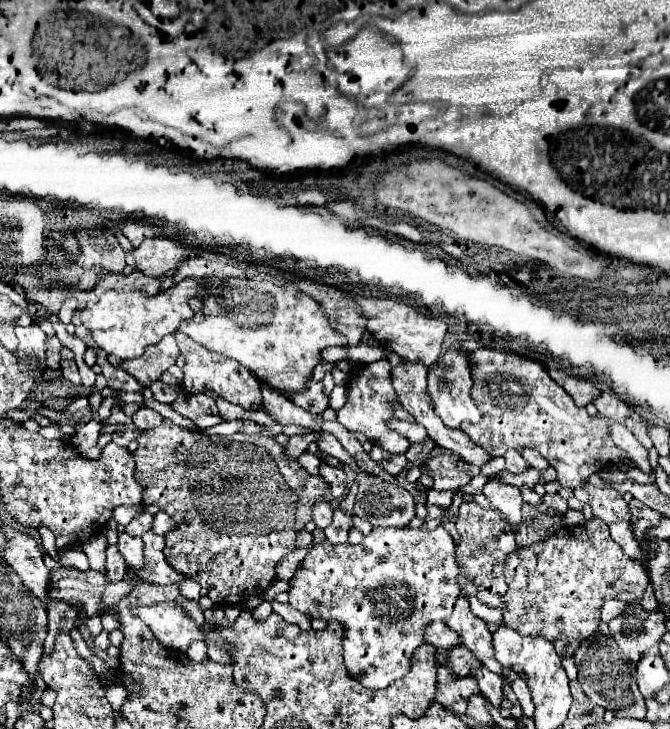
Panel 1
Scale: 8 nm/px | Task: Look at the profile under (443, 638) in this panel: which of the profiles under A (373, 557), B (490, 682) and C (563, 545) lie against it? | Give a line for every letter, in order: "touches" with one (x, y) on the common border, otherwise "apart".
A: touches (428, 624)
B: apart
C: apart

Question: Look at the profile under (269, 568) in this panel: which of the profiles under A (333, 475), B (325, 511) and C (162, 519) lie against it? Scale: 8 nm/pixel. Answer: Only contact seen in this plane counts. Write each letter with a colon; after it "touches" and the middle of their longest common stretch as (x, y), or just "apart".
A: touches (326, 481)
B: touches (313, 506)
C: touches (169, 517)

